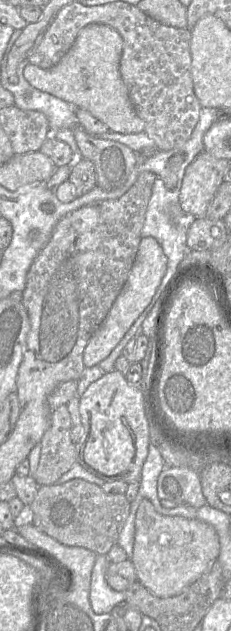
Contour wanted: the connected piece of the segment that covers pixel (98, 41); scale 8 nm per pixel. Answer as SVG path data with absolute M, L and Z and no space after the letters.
M89 24L79 32L72 47L55 66L43 69L28 62L24 68L24 77L33 87L58 97L75 108L89 111L111 131L140 133L145 129L145 122L138 116L120 74L123 46L122 36L111 26Z

